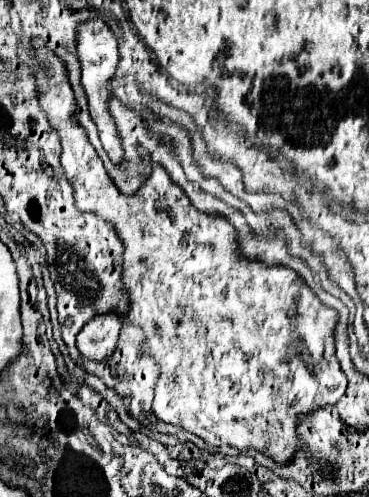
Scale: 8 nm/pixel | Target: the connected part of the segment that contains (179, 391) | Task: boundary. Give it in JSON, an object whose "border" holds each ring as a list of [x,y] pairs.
{"border":[[[36,39],[30,49],[28,49],[28,59],[30,59],[30,67],[32,67],[32,77],[38,85],[38,101],[40,101],[40,107],[44,109],[46,117],[48,117],[48,123],[50,127],[58,133],[60,137],[60,143],[62,143],[62,155],[60,155],[60,163],[62,163],[62,169],[64,169],[64,175],[68,179],[68,183],[72,185],[74,189],[74,205],[78,211],[82,213],[94,213],[98,215],[100,219],[104,219],[106,223],[110,223],[116,231],[116,235],[120,237],[122,245],[124,245],[124,261],[122,261],[122,291],[128,295],[128,307],[124,311],[124,315],[118,313],[118,309],[112,309],[108,313],[96,313],[84,327],[82,331],[78,333],[76,337],[76,345],[78,345],[78,351],[80,351],[80,359],[82,361],[104,361],[108,357],[114,355],[116,351],[116,345],[120,343],[120,331],[122,327],[128,323],[134,323],[138,327],[142,327],[144,335],[146,335],[146,343],[150,347],[150,357],[160,365],[160,377],[156,381],[156,391],[154,391],[154,401],[152,401],[152,415],[168,425],[180,425],[182,429],[198,435],[200,439],[204,439],[208,445],[214,445],[214,447],[222,447],[222,445],[230,445],[234,449],[256,449],[260,453],[264,453],[266,457],[270,457],[272,461],[276,461],[280,467],[286,467],[286,465],[292,465],[294,459],[296,459],[296,453],[300,451],[300,439],[298,439],[298,421],[300,417],[304,415],[312,415],[314,411],[318,409],[324,409],[324,407],[330,407],[334,403],[338,403],[344,393],[346,393],[346,375],[342,373],[340,369],[340,363],[336,359],[336,347],[334,347],[334,331],[336,331],[336,325],[338,325],[338,311],[336,309],[330,309],[326,307],[324,303],[320,303],[320,299],[312,293],[312,289],[306,285],[306,281],[292,269],[284,267],[284,265],[266,265],[264,261],[258,261],[258,259],[246,259],[238,253],[238,247],[240,247],[240,241],[238,241],[238,233],[236,229],[232,227],[232,223],[224,217],[224,215],[218,215],[218,213],[202,213],[198,211],[192,201],[188,199],[188,195],[170,179],[170,175],[166,173],[166,169],[158,163],[152,161],[150,153],[144,151],[140,145],[136,147],[138,149],[138,155],[140,155],[140,161],[150,165],[152,171],[150,175],[144,179],[144,183],[140,185],[138,191],[126,195],[122,193],[114,181],[110,179],[110,175],[106,173],[100,157],[96,155],[96,151],[92,149],[92,145],[89,145],[88,137],[86,133],[73,118],[74,110],[74,94],[69,84],[69,74],[64,67],[63,63],[58,57],[56,57],[51,51],[47,50],[44,42],[40,39]]]}

